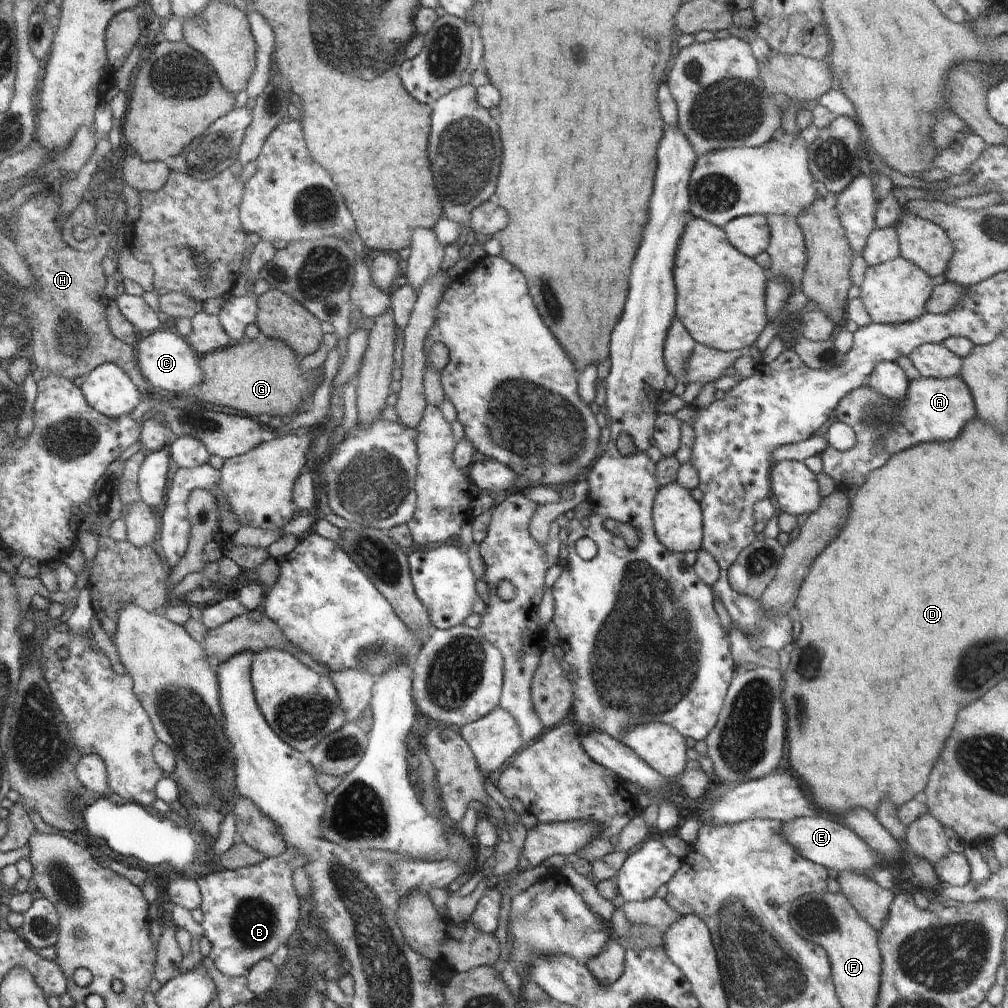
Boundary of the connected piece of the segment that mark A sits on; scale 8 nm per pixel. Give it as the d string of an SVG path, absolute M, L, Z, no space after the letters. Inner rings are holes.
M920 375L917 379L909 381L905 397L900 402L882 396L876 389L866 384L851 390L848 395L842 398L835 410L835 419L853 428L856 442L849 451L836 451L828 445L820 455L823 472L833 476L836 488L846 493L853 486L862 486L872 469L880 468L884 463L887 463L894 453L902 452L920 443L947 441L956 438L962 432L964 425L977 414L972 393L968 385L959 376L934 378Z

